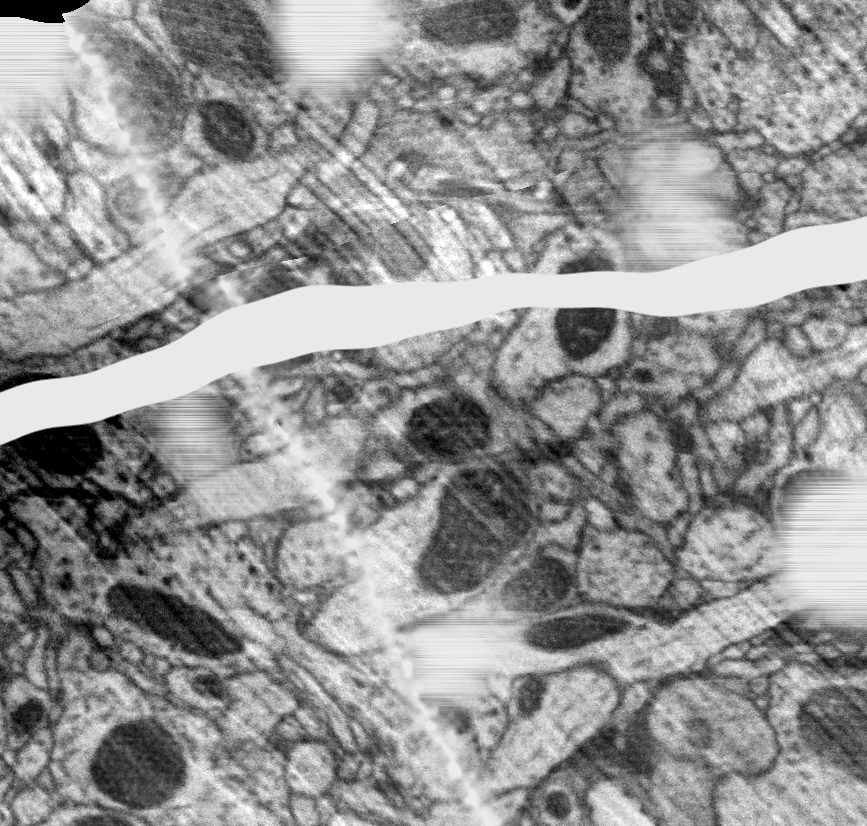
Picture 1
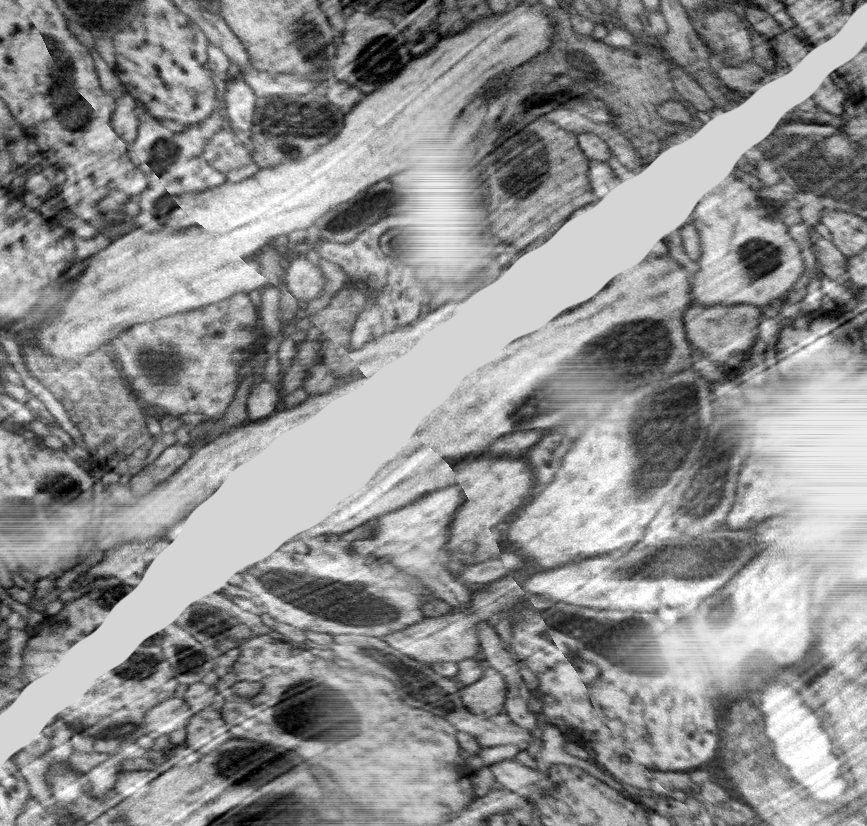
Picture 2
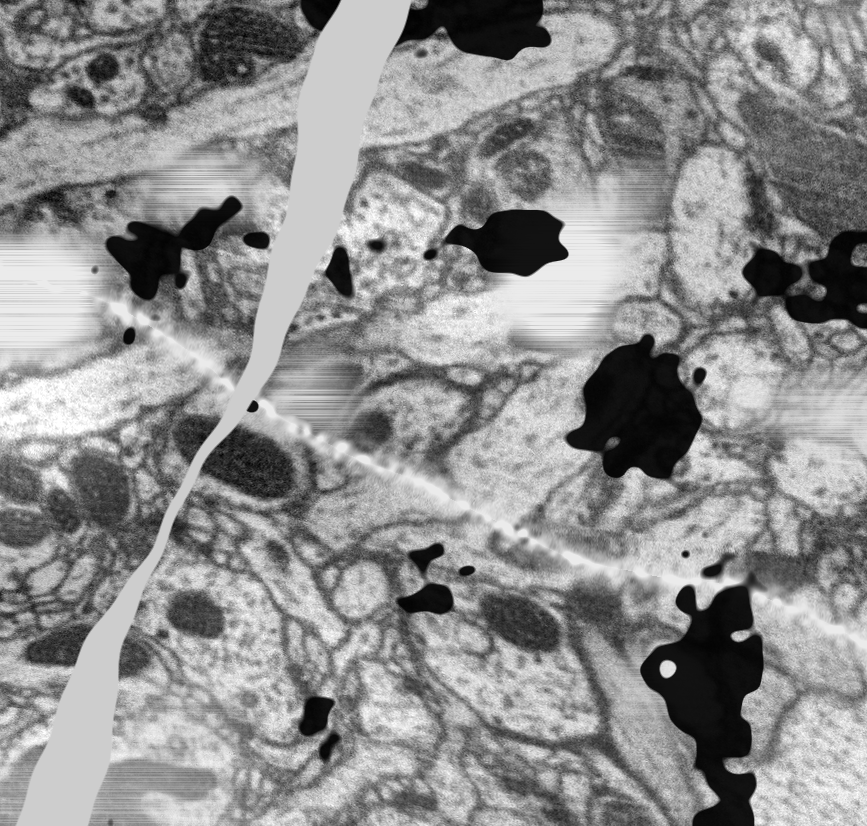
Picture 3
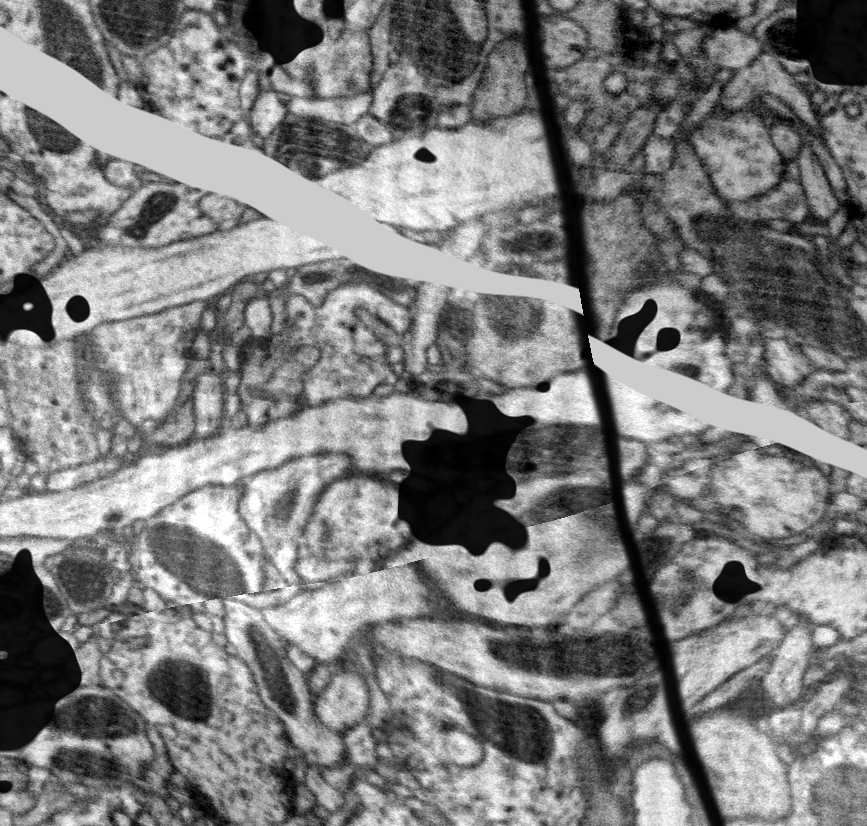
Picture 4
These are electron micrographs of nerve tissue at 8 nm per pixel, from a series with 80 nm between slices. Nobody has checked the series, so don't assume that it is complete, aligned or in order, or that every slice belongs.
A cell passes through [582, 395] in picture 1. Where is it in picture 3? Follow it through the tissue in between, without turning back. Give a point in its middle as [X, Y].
[652, 326]

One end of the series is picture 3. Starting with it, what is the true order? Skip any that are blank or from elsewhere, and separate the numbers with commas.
3, 4, 2, 1

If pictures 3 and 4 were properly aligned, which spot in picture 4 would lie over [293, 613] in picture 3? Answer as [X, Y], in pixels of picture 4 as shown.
[281, 715]

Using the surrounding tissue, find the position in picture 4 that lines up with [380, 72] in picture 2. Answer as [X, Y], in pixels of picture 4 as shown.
[409, 127]

